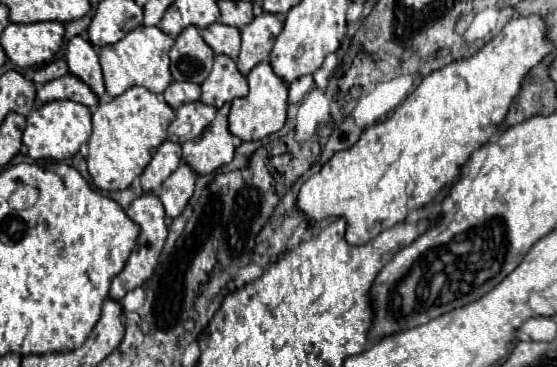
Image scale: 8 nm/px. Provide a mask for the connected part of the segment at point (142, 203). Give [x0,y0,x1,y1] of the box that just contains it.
[109,192,168,300]

